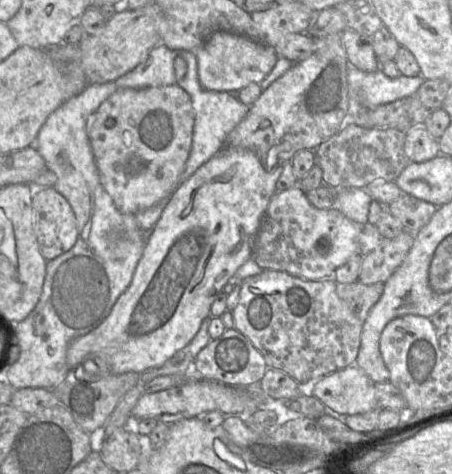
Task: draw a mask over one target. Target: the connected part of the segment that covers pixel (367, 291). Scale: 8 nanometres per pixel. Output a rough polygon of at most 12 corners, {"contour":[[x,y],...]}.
{"contour":[[337,283],[336,293],[362,322],[384,283]]}

